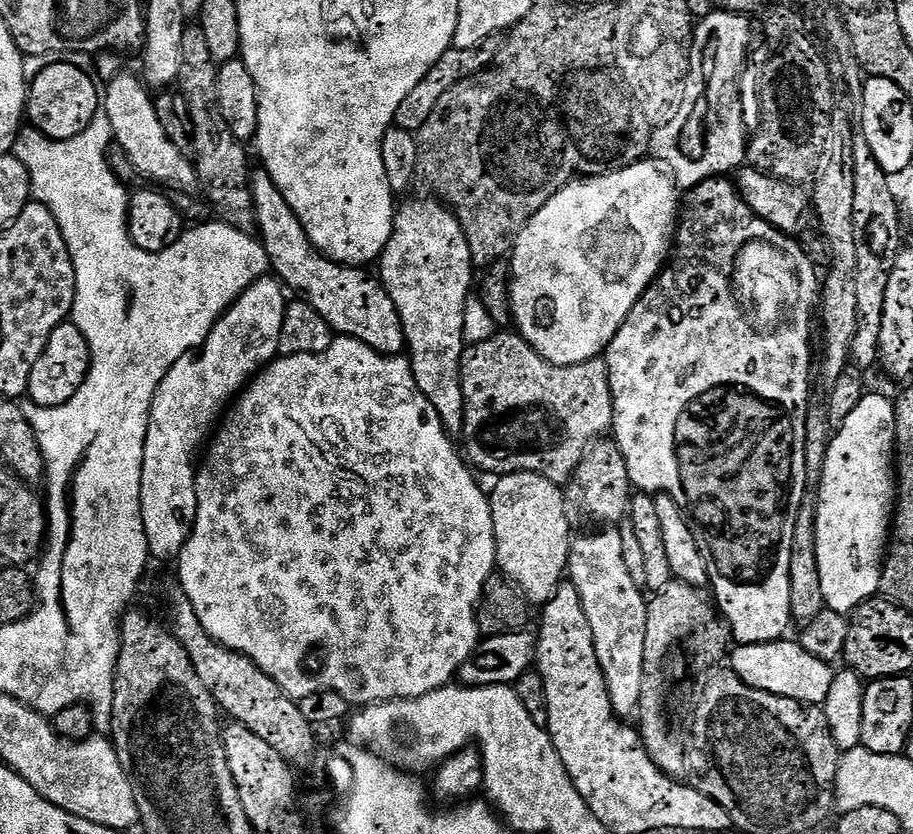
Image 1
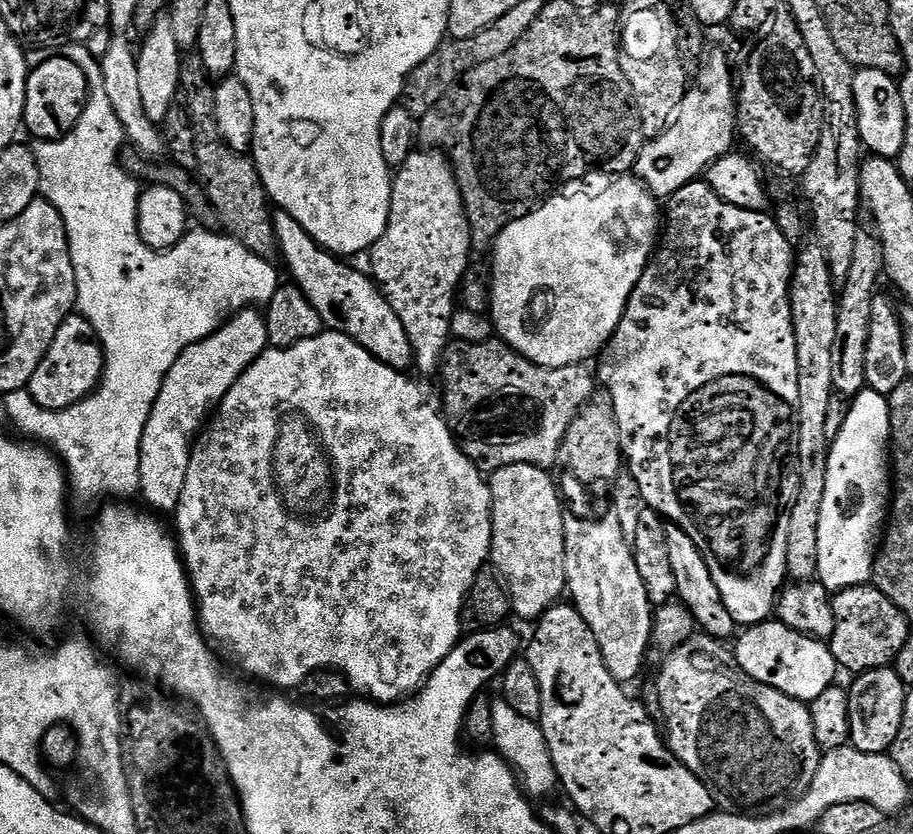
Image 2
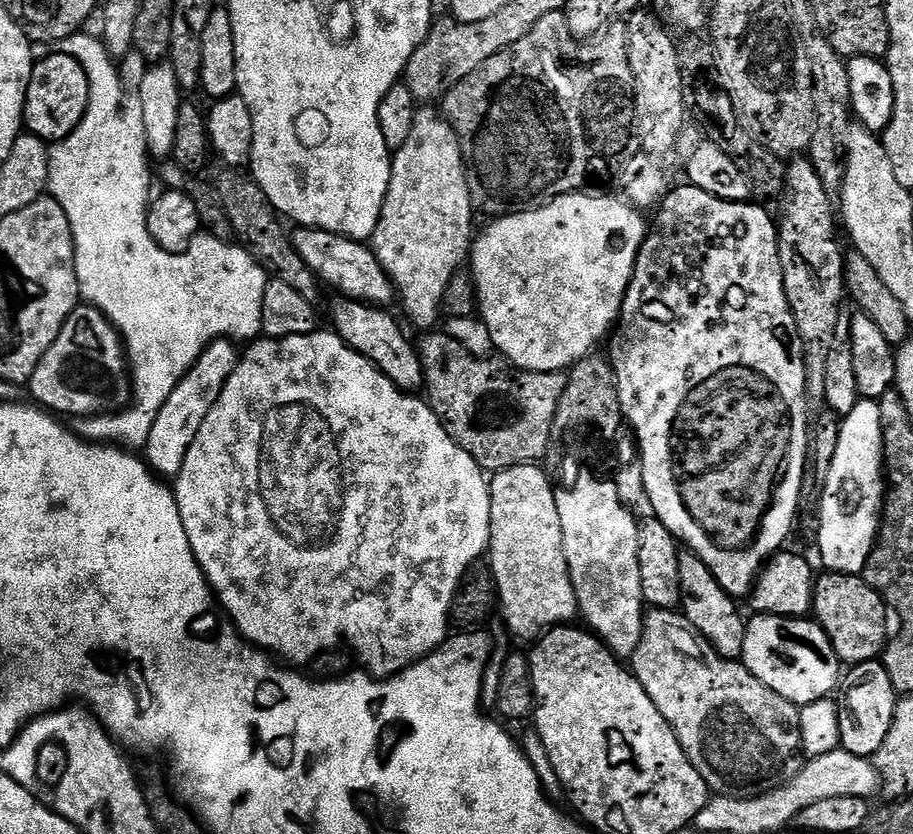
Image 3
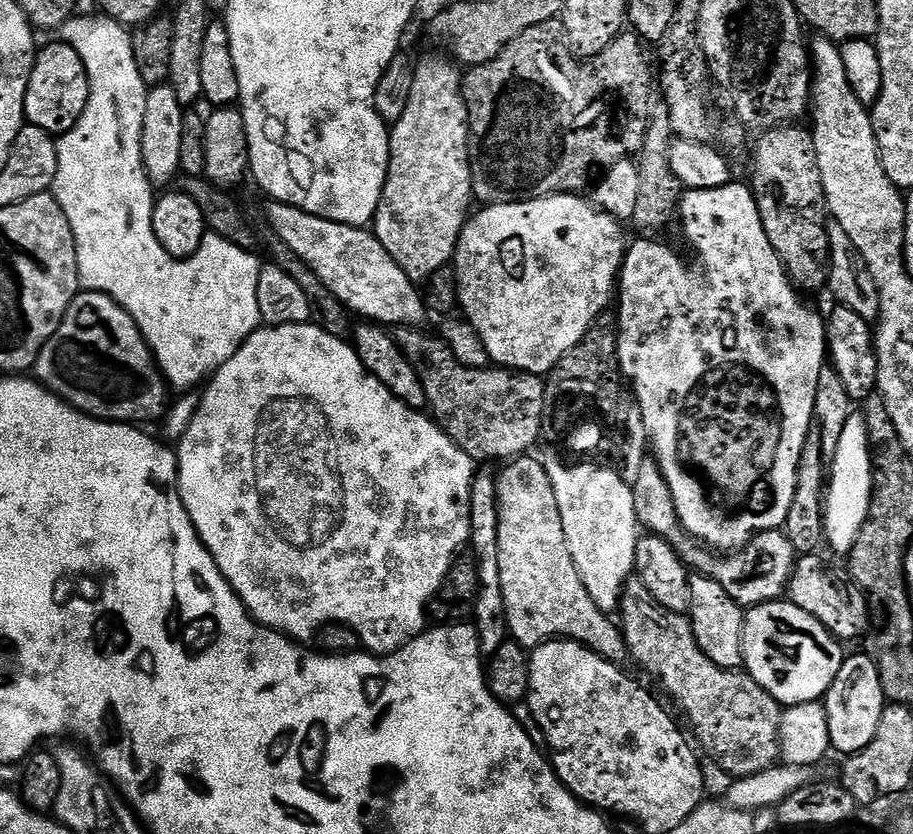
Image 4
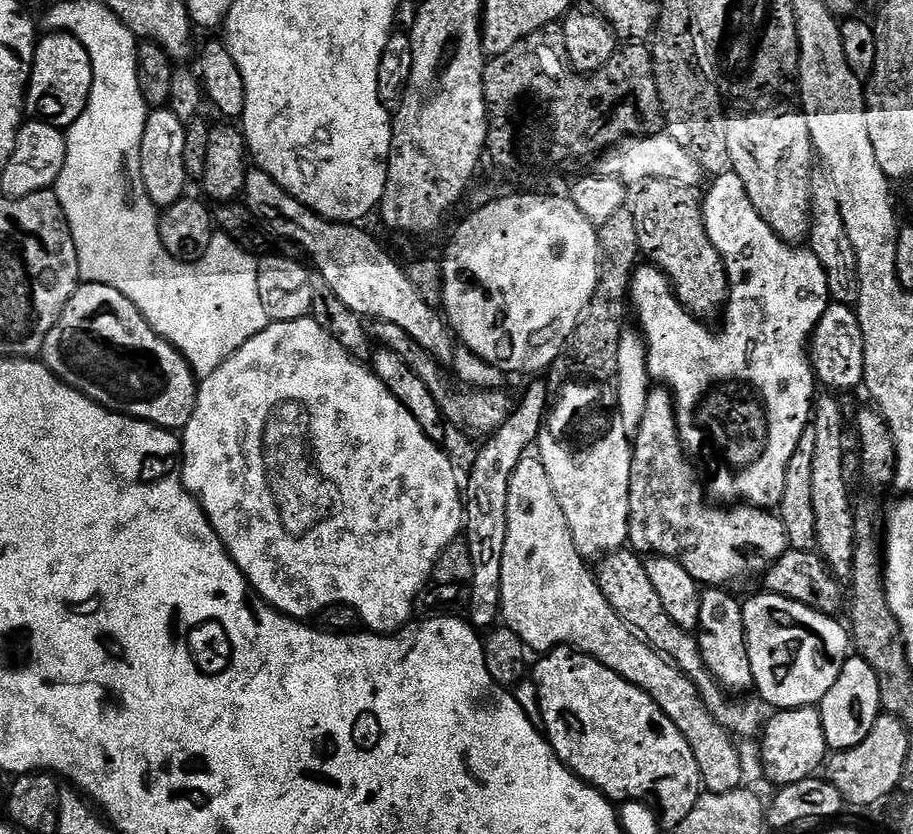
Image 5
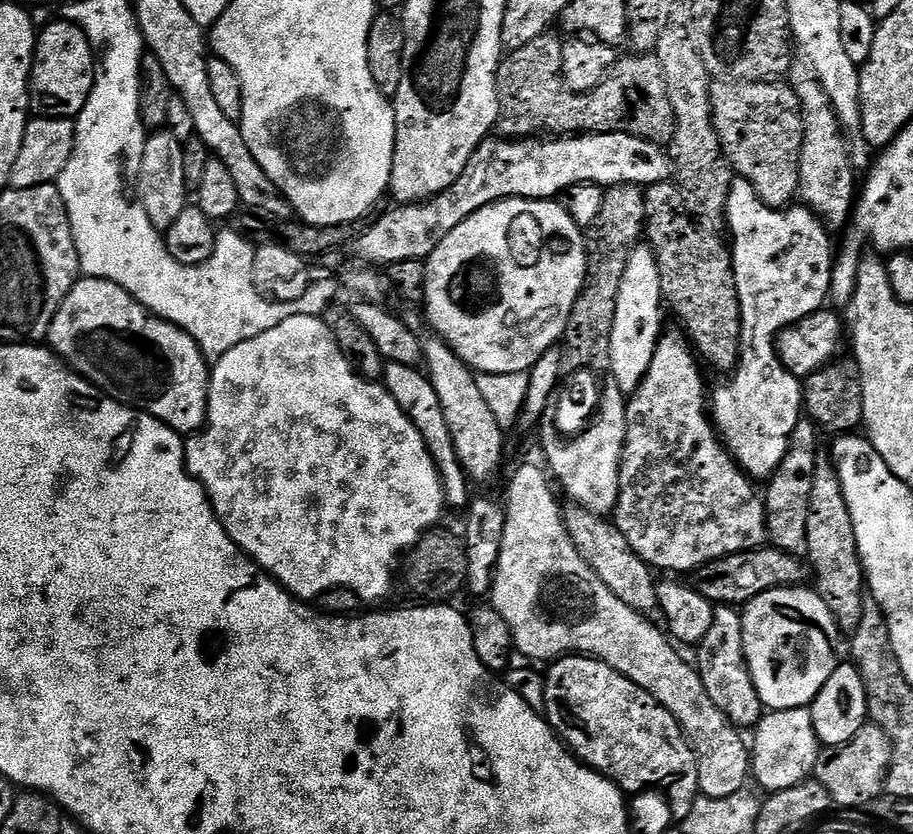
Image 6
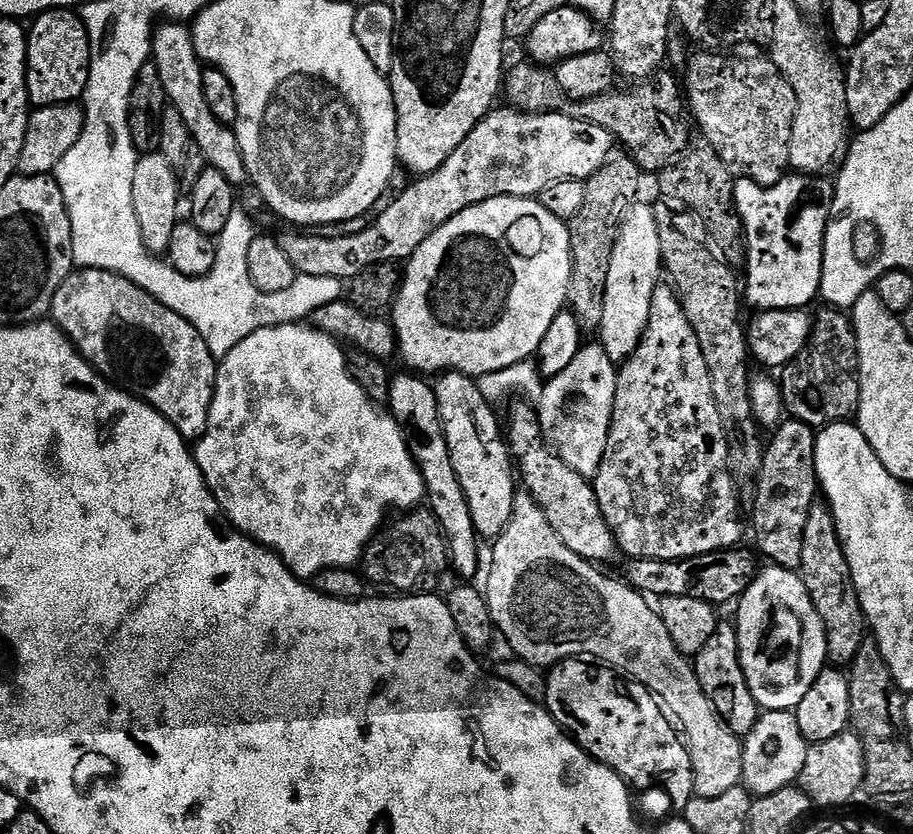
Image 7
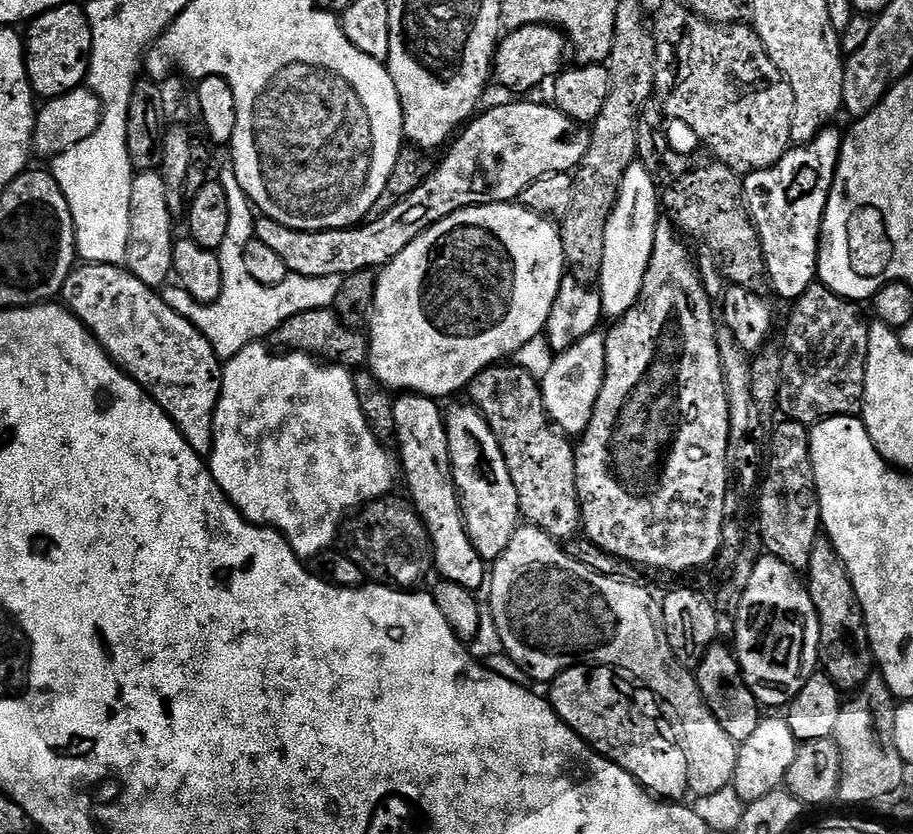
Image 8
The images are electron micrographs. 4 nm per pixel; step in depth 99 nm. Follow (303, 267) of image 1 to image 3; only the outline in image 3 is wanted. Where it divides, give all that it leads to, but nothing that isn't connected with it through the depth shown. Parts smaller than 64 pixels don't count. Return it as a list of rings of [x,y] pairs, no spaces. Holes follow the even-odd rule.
[[[336,298],[332,304],[332,324],[337,336],[350,345],[355,352],[367,360],[390,382],[394,382],[404,392],[419,393],[424,387],[424,371],[420,354],[415,343],[408,341],[406,333],[394,317],[380,306],[363,304],[361,300]]]

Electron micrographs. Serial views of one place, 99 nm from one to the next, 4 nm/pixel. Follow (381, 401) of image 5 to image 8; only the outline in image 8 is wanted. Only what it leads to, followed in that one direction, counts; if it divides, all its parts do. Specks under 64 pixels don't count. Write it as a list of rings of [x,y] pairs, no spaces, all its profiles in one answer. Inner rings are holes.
[[[264,342],[247,344],[237,356],[230,358],[223,365],[220,377],[220,397],[212,427],[212,454],[210,457],[212,477],[214,482],[218,482],[218,486],[224,491],[224,497],[250,523],[259,524],[261,528],[272,528],[275,532],[281,532],[288,540],[288,545],[294,550],[296,556],[314,558],[319,552],[329,551],[335,545],[332,543],[335,540],[337,543],[338,537],[341,535],[340,523],[343,522],[344,515],[346,515],[346,520],[346,517],[353,510],[369,504],[371,500],[387,497],[395,489],[392,487],[396,484],[398,464],[393,453],[391,456],[384,448],[387,447],[376,437],[374,430],[370,430],[370,426],[366,422],[366,414],[362,414],[362,406],[358,402],[358,393],[356,393],[356,382],[349,369],[341,368],[339,364],[321,362],[317,357],[308,356],[304,352],[285,351],[281,354]]]

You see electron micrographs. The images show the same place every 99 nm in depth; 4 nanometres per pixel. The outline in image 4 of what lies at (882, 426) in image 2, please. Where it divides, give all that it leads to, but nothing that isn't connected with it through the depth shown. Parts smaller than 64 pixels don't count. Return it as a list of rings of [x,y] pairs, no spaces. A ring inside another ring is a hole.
[[[854,414],[842,430],[834,458],[830,461],[830,477],[824,501],[824,535],[827,547],[846,554],[858,542],[858,534],[868,521],[872,501],[872,451],[863,415]]]

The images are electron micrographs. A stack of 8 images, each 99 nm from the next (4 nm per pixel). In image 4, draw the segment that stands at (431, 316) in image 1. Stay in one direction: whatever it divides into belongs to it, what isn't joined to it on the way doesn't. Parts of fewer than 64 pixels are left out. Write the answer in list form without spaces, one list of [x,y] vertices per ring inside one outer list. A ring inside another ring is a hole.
[[[432,56],[415,65],[414,87],[410,89],[406,114],[402,114],[397,124],[390,128],[388,177],[374,221],[378,242],[386,246],[390,258],[394,258],[394,262],[398,262],[402,270],[406,270],[409,278],[417,282],[428,281],[438,270],[453,263],[460,235],[470,219],[468,207],[474,204],[472,167],[468,153],[468,111],[462,91],[462,72],[449,60]]]

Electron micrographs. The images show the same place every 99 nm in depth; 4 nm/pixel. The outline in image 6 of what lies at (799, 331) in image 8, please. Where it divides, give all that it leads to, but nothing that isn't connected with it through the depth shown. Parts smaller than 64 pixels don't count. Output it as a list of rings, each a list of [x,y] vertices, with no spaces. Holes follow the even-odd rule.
[[[837,359],[831,364],[825,364],[814,374],[806,377],[802,384],[804,394],[803,411],[807,419],[801,419],[792,431],[787,454],[767,481],[768,493],[763,493],[764,510],[768,514],[768,540],[771,547],[780,548],[791,556],[807,557],[806,518],[810,506],[810,490],[813,489],[814,466],[818,455],[816,430],[808,422],[808,416],[817,420],[824,428],[829,428],[832,434],[848,434],[861,427],[864,418],[864,403],[862,402],[862,382],[860,371],[855,359]]]

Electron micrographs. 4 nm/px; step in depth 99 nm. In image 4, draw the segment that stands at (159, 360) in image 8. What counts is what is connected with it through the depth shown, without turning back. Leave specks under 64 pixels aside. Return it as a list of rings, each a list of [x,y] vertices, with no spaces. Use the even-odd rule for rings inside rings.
[[[84,290],[72,299],[72,305],[66,310],[58,330],[50,342],[46,342],[36,360],[34,376],[49,392],[59,396],[76,411],[98,420],[115,420],[117,424],[144,426],[147,420],[159,421],[170,404],[166,381],[160,375],[156,360],[134,318],[122,305],[114,302],[114,298],[101,292]]]

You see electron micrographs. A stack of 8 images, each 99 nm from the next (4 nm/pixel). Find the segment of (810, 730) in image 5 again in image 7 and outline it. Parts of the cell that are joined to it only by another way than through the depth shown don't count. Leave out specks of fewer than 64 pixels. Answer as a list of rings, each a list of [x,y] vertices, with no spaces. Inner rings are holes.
[[[765,711],[757,720],[754,730],[750,730],[750,734],[743,737],[742,743],[742,784],[753,797],[774,794],[774,790],[791,788],[799,781],[802,766],[806,766],[806,754],[810,745],[798,726],[795,711]]]

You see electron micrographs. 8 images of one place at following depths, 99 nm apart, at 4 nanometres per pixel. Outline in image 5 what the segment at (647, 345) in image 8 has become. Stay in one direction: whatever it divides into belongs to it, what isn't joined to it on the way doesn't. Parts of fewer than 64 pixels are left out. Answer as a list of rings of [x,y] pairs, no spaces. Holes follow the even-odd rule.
[[[663,386],[653,387],[637,436],[632,440],[628,544],[637,553],[665,556],[686,566],[690,578],[694,578],[701,586],[732,586],[728,584],[748,580],[751,576],[763,577],[789,549],[786,526],[782,526],[779,515],[772,510],[751,506],[717,506],[706,495],[705,485],[696,481],[695,467],[697,465],[686,455],[684,444],[680,441],[672,393]]]

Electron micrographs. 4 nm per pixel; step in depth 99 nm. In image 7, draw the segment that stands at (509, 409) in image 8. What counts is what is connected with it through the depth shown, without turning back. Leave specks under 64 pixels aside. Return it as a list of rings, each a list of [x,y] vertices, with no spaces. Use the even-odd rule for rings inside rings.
[[[516,404],[512,408],[512,413],[506,420],[506,443],[510,449],[511,459],[518,469],[518,476],[524,479],[523,487],[529,496],[534,498],[534,502],[546,514],[546,522],[562,538],[562,542],[574,554],[578,554],[583,560],[589,562],[601,562],[608,560],[612,555],[617,555],[618,545],[615,536],[613,536],[610,526],[605,522],[602,510],[596,501],[596,489],[585,477],[577,475],[574,470],[560,461],[560,457],[546,443],[543,432],[540,431],[540,418],[535,407],[528,404]]]

